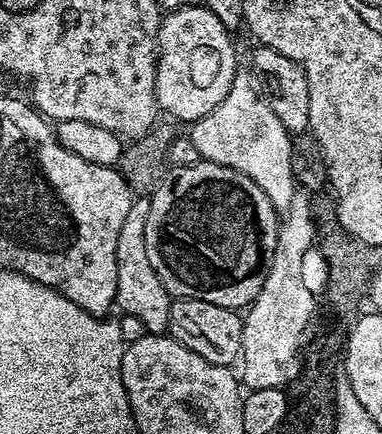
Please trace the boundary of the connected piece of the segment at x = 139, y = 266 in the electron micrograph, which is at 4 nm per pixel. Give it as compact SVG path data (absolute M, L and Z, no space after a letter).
M135 197L131 200L129 214L121 224L121 233L117 237L117 293L115 301L118 310L132 315L143 326L144 332L162 335L169 325L169 309L173 297L161 285L161 277L153 273L153 265L149 265L149 253L145 253L145 221L149 221L150 198Z

